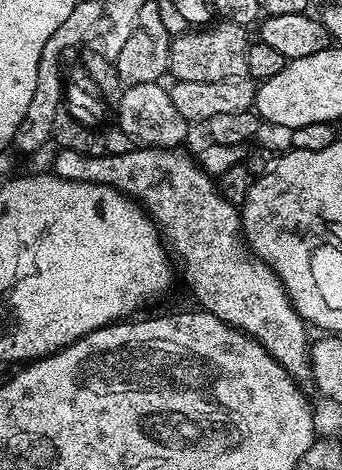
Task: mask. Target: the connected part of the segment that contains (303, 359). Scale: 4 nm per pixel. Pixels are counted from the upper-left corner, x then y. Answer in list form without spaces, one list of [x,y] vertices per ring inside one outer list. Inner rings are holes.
[[[135,147],[124,155],[79,155],[77,151],[58,149],[55,152],[53,172],[64,179],[100,183],[113,189],[118,189],[127,197],[138,202],[146,210],[151,221],[158,226],[169,252],[175,258],[182,260],[186,268],[186,281],[194,292],[205,312],[216,315],[232,328],[247,333],[256,339],[288,371],[288,375],[299,383],[311,380],[310,375],[310,346],[306,341],[308,326],[302,316],[292,307],[286,288],[280,279],[253,253],[242,236],[242,218],[239,206],[228,203],[222,198],[215,178],[211,177],[201,164],[185,148],[151,149]]]

